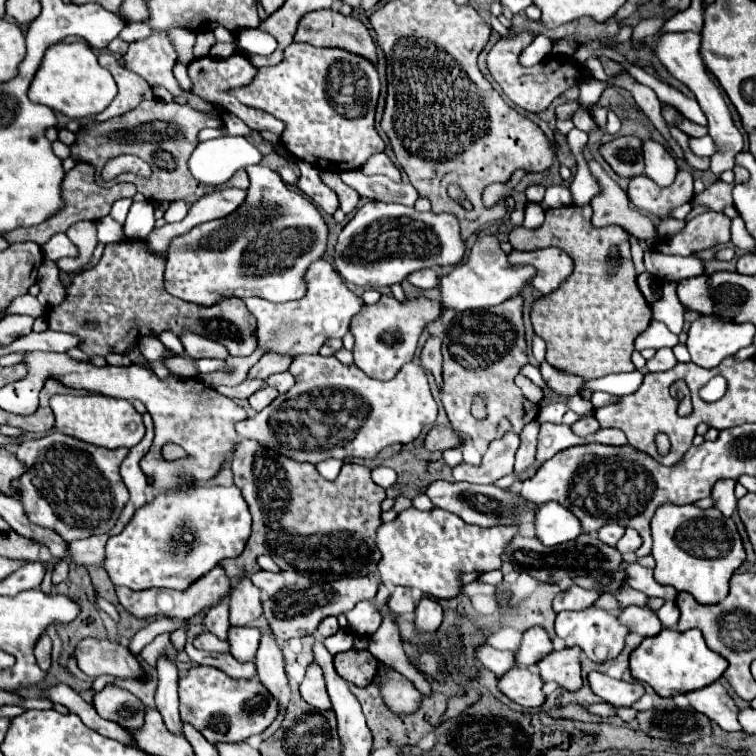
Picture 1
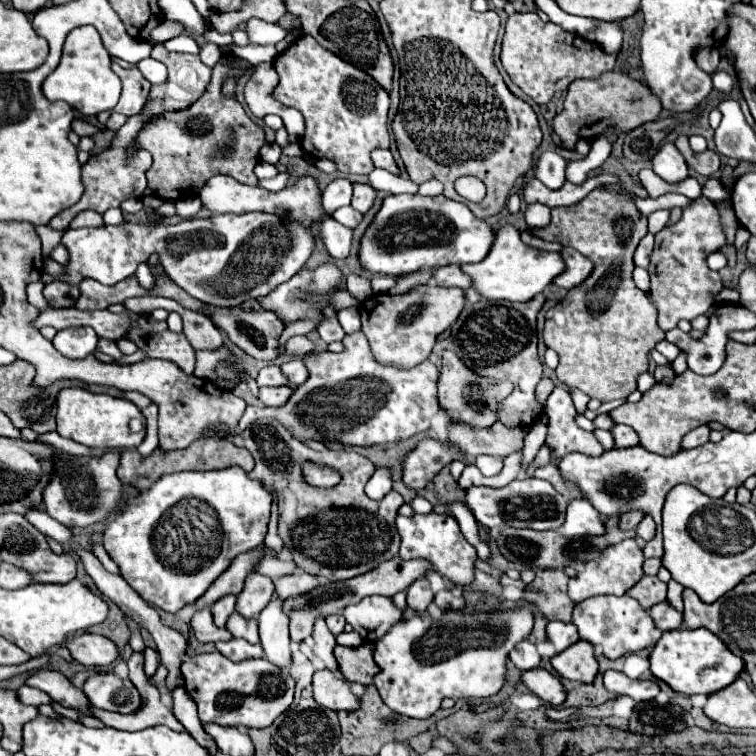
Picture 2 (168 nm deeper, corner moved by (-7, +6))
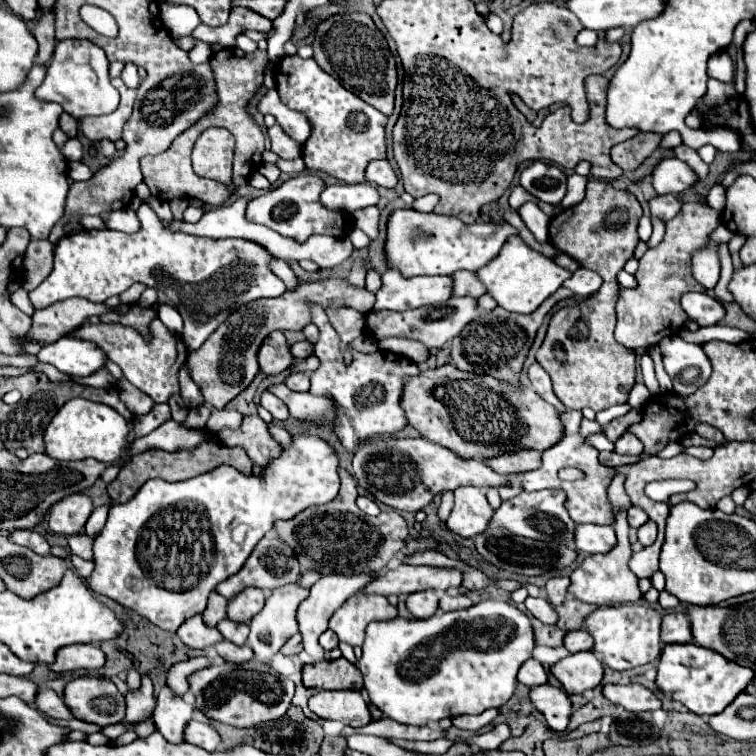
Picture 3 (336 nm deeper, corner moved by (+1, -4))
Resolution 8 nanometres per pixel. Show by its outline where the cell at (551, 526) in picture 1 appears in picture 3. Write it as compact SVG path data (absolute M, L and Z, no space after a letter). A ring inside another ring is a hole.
M581 523L575 529L575 547L589 555L609 553L617 545L617 535L611 525Z

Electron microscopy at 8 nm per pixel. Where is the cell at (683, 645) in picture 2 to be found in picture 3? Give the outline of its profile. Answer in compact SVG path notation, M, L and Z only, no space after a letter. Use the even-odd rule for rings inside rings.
M695 643L665 645L657 667L659 689L673 693L675 701L683 703L697 715L715 715L723 711L739 693L747 689L751 679L753 671L749 667L731 663L729 659L723 659L723 655L715 655L715 651L707 651Z

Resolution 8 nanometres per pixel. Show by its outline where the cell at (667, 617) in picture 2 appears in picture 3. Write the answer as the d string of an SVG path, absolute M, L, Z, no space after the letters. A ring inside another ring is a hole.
M667 613L661 623L663 643L691 643L691 623L685 613Z

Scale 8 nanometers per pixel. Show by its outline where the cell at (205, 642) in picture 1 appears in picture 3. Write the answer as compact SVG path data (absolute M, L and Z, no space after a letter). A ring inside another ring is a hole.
M193 615L191 619L187 619L177 635L181 637L181 641L187 645L187 647L193 647L193 649L205 649L213 643L219 643L223 639L223 635L215 629L215 627L207 627L201 619L201 615Z

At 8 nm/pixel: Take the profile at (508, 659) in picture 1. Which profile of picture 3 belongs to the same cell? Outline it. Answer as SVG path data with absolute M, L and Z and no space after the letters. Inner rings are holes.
M529 659L519 669L517 679L519 679L519 683L523 683L527 687L539 687L539 685L545 685L547 683L547 671L543 669L543 665L539 661Z

